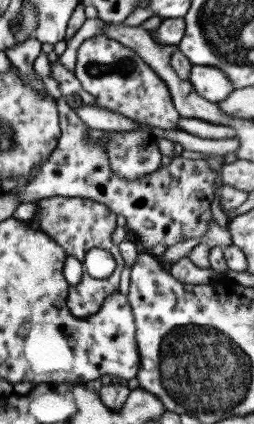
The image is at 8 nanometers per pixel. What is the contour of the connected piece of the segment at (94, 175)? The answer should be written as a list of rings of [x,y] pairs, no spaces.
[[[63,96],[55,99],[60,131],[55,150],[41,164],[39,173],[31,179],[31,183],[27,183],[24,186],[20,183],[18,184],[16,189],[18,202],[21,204],[29,203],[38,199],[59,196],[68,199],[83,198],[86,201],[101,203],[114,214],[123,215],[129,232],[133,233],[134,239],[139,240],[147,252],[157,244],[165,245],[165,248],[168,248],[186,239],[195,239],[197,242],[201,242],[203,234],[207,232],[210,219],[212,219],[209,205],[211,205],[213,199],[213,190],[217,185],[222,185],[221,179],[218,179],[219,174],[213,173],[203,159],[191,160],[182,154],[171,158],[168,167],[163,166],[149,175],[143,175],[139,179],[125,181],[125,179],[117,177],[115,173],[111,173],[106,152],[103,152],[101,145],[87,141],[89,140],[89,135],[87,135],[88,128],[75,115],[74,111],[67,106],[65,100]]]

